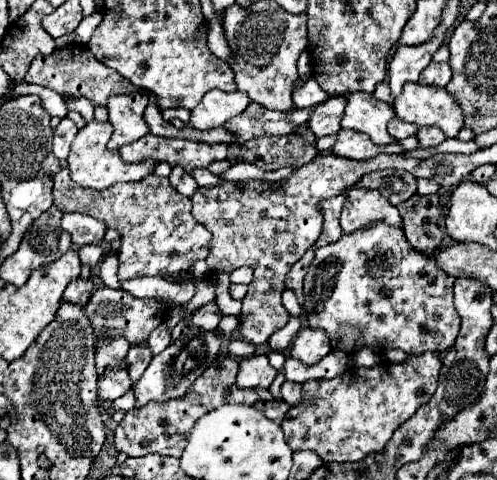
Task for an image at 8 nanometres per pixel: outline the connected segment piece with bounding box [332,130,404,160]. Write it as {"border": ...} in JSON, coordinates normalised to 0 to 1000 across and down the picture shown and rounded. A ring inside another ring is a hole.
{"border":[[[684,271],[676,283],[676,300],[668,304],[672,325],[688,325],[704,333],[740,333],[761,321],[805,321],[805,317],[813,317],[809,300],[761,304],[736,279],[708,271]]]}

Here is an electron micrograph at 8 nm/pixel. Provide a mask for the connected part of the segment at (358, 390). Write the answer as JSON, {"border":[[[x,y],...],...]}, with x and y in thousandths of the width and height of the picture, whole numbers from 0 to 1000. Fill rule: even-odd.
{"border":[[[857,733],[849,742],[821,742],[813,758],[769,754],[753,767],[700,767],[700,775],[668,792],[620,792],[608,808],[608,842],[584,850],[567,875],[575,921],[588,938],[636,942],[652,963],[720,963],[736,954],[744,942],[769,942],[781,917],[789,913],[793,896],[869,829],[869,821],[877,817],[885,767],[885,742],[873,733]]]}

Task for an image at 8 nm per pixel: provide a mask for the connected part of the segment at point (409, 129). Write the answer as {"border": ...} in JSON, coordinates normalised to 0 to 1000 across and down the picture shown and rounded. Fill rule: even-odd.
{"border":[[[793,246],[785,258],[781,258],[781,275],[785,283],[793,283],[797,292],[813,292],[821,283],[837,283],[841,279],[841,263],[837,258],[817,258],[801,246]]]}

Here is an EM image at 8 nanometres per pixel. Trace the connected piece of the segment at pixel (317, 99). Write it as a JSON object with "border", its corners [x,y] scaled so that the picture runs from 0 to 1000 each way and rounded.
{"border":[[[624,163],[608,183],[600,183],[592,196],[588,196],[588,208],[592,208],[592,221],[620,221],[620,217],[648,217],[656,213],[664,200],[644,183],[644,175]]]}

